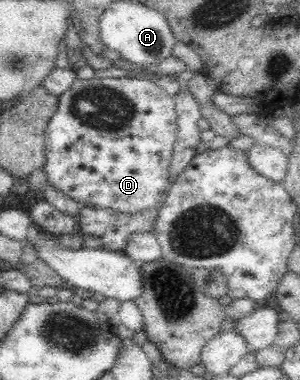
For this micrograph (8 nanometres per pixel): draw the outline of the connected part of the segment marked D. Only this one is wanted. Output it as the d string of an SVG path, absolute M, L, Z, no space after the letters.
M89 78L89 80L76 79L75 83L63 92L57 98L57 110L49 119L48 126L43 136L43 152L45 153L45 171L46 184L63 192L81 206L89 205L89 207L103 207L103 209L111 209L115 213L129 214L148 211L153 207L160 206L165 202L170 186L173 180L170 180L170 162L174 153L174 144L176 141L176 106L174 98L171 97L161 86L152 80L145 78Z

